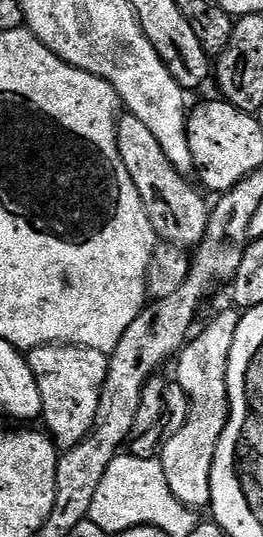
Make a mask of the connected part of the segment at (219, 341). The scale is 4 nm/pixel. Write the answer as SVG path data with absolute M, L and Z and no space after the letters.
M236 310L233 311L219 312L206 325L205 331L198 330L186 342L175 359L175 364L177 363L175 383L187 393L189 416L183 429L179 429L179 433L175 433L171 441L167 441L167 445L161 450L159 460L171 493L183 505L192 509L209 507L211 465L215 461L215 449L219 445L219 437L229 420L227 365L231 357L231 345L235 341L235 333L241 320L241 315Z

